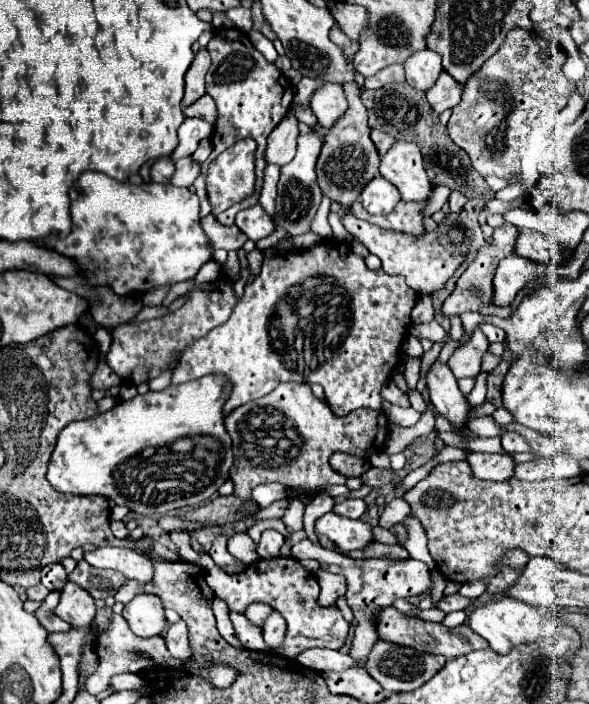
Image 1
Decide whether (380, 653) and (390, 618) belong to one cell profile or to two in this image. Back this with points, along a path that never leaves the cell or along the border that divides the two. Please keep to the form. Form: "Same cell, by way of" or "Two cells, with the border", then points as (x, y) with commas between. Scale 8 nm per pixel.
Two cells, with the border (379, 639), (388, 640), (389, 642), (400, 644), (401, 646), (408, 646), (409, 648), (414, 648), (415, 650), (443, 655), (446, 656), (448, 659)

